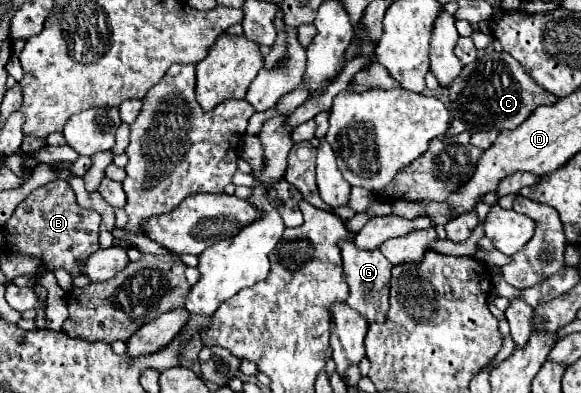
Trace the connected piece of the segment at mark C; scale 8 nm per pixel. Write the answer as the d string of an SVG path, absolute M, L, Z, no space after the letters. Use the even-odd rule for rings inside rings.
M486 50L476 62L464 66L462 74L450 88L452 124L446 134L482 132L482 130L512 130L520 126L538 106L550 106L558 98L538 86L530 74L506 52Z

